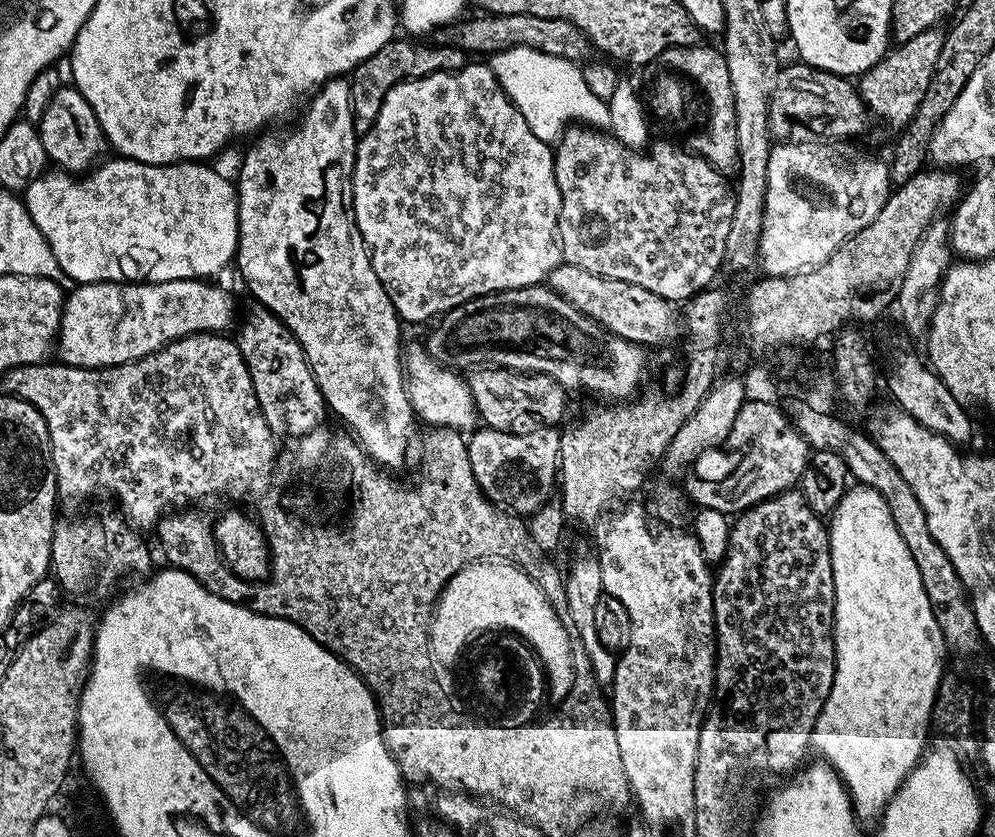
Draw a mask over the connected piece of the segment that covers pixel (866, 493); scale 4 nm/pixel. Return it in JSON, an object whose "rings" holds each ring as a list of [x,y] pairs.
{"rings":[[[857,483],[849,487],[830,515],[828,530],[828,549],[832,555],[834,570],[834,646],[836,647],[836,669],[834,670],[834,686],[830,686],[830,698],[826,698],[826,706],[822,706],[822,714],[818,714],[816,728],[812,731],[811,747],[817,752],[819,759],[826,762],[840,775],[848,789],[848,797],[852,799],[852,810],[861,821],[875,821],[883,813],[892,800],[893,794],[904,785],[904,780],[926,750],[924,739],[928,736],[928,724],[933,723],[932,707],[936,704],[936,695],[940,681],[946,675],[944,656],[946,649],[942,630],[938,622],[934,622],[934,610],[930,610],[930,598],[926,598],[926,586],[922,586],[922,574],[918,574],[918,565],[910,554],[906,542],[902,542],[902,534],[898,534],[898,526],[894,526],[894,518],[890,518],[890,508],[878,490],[868,485]]]}

